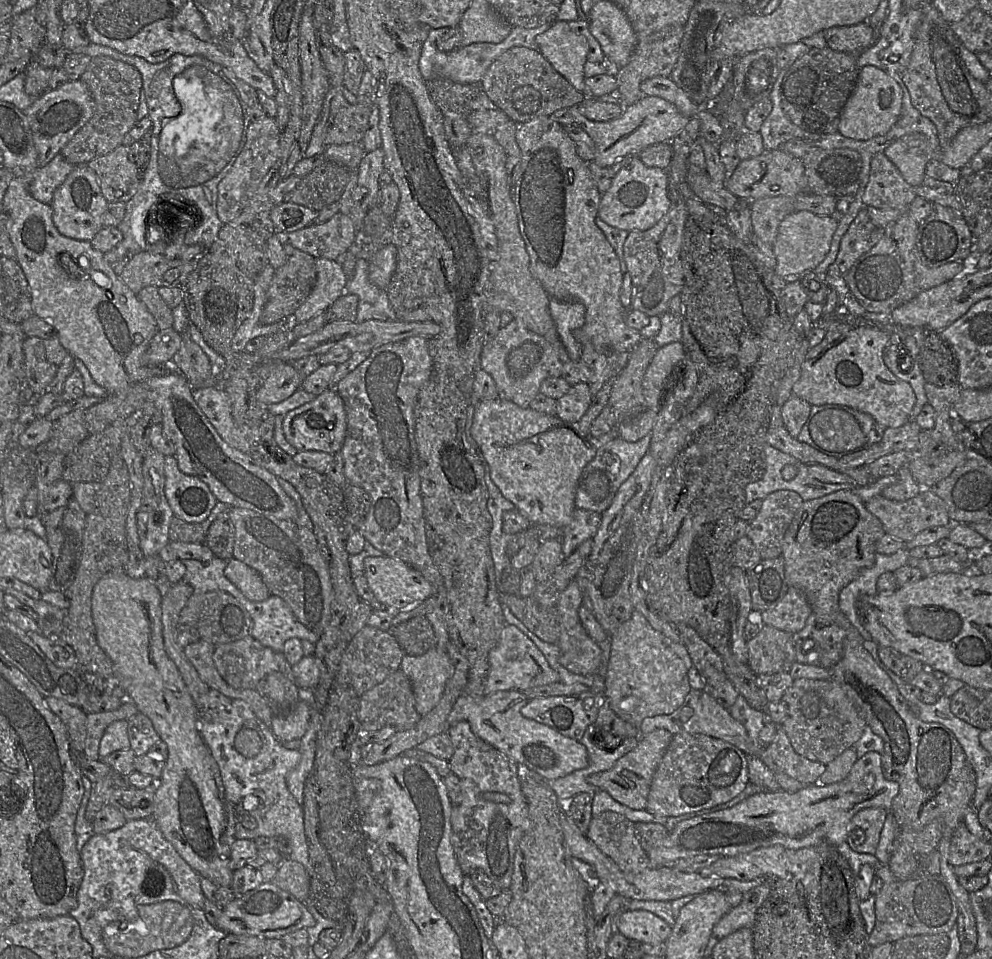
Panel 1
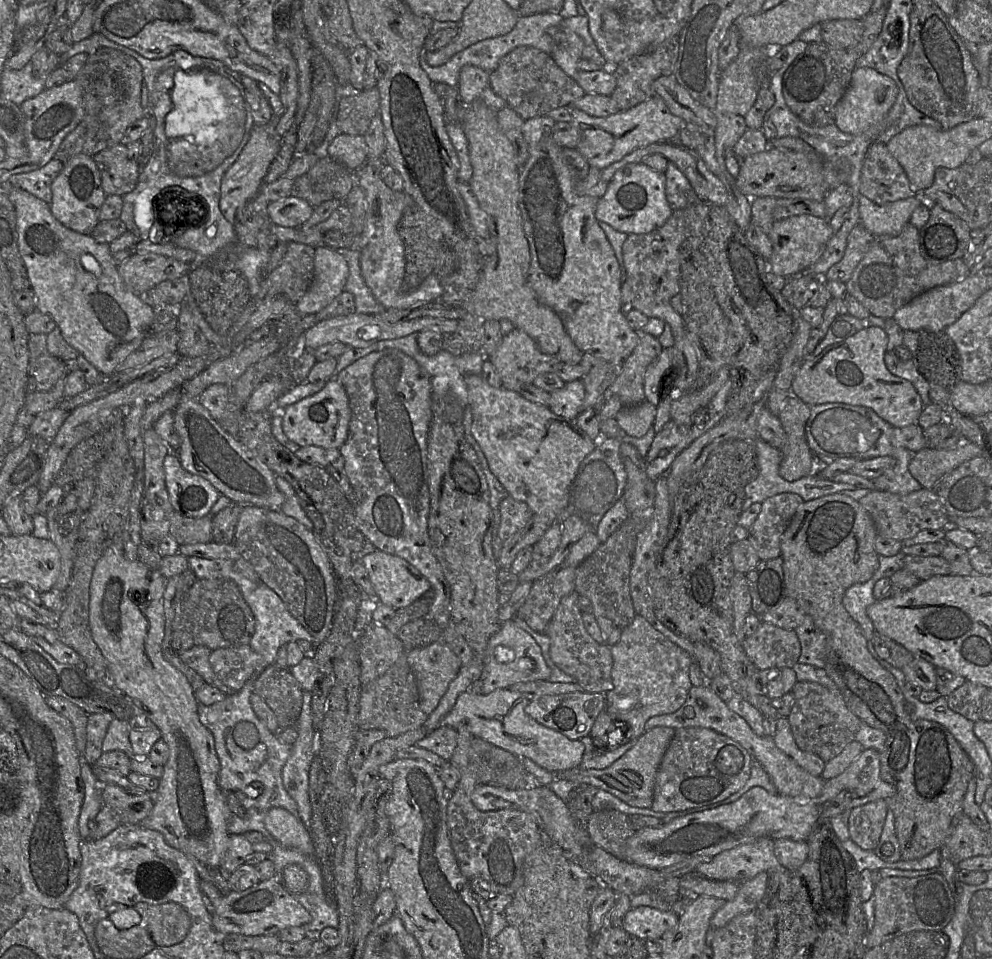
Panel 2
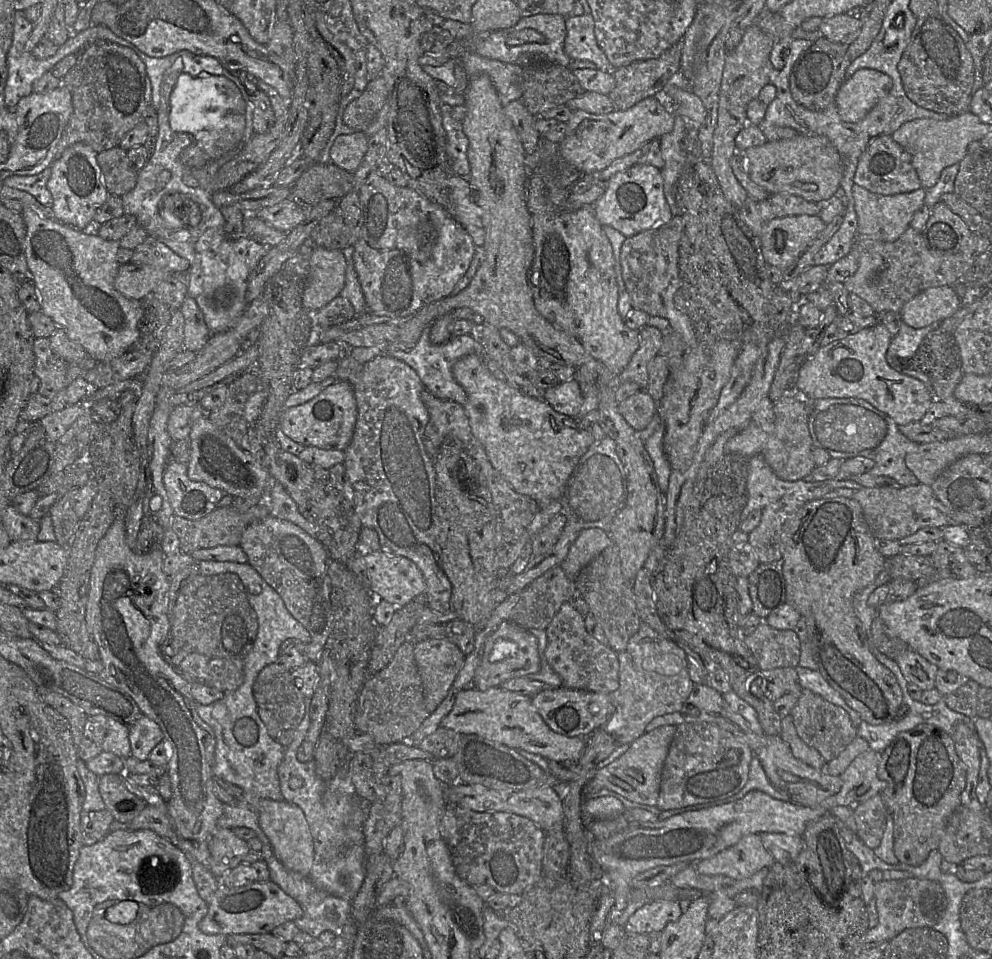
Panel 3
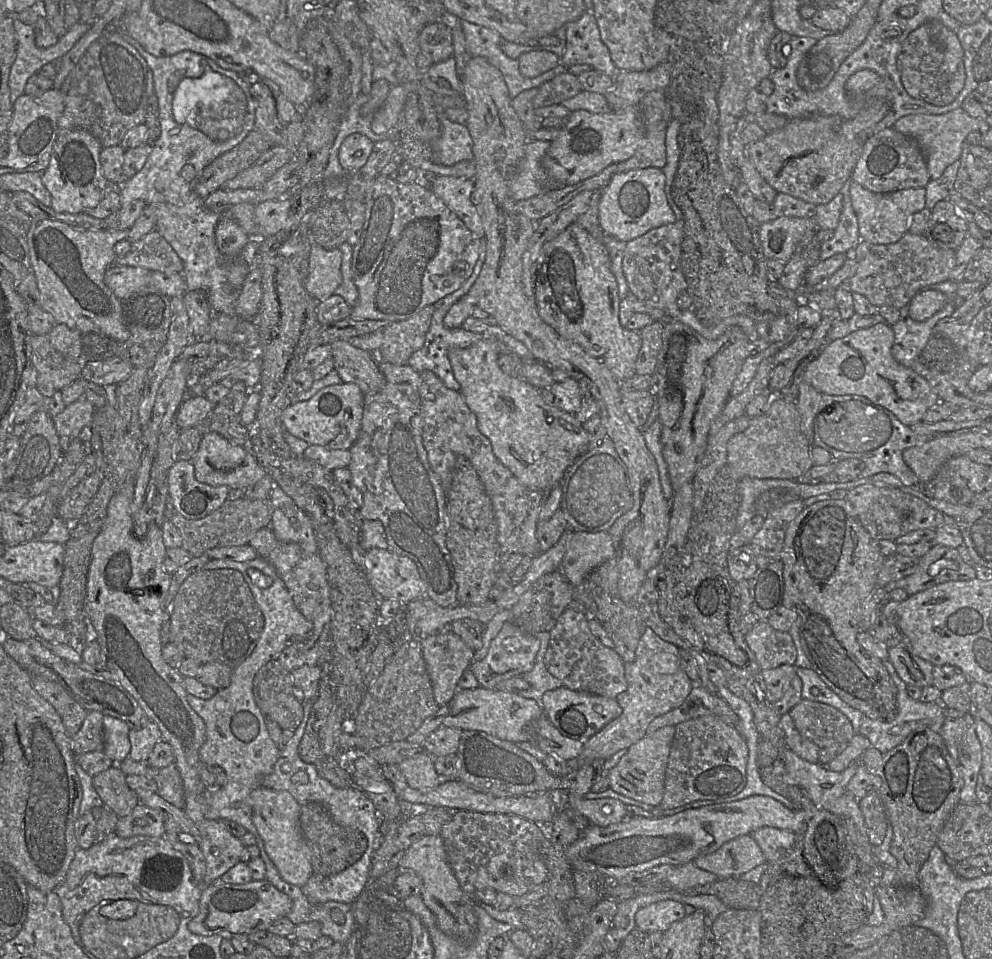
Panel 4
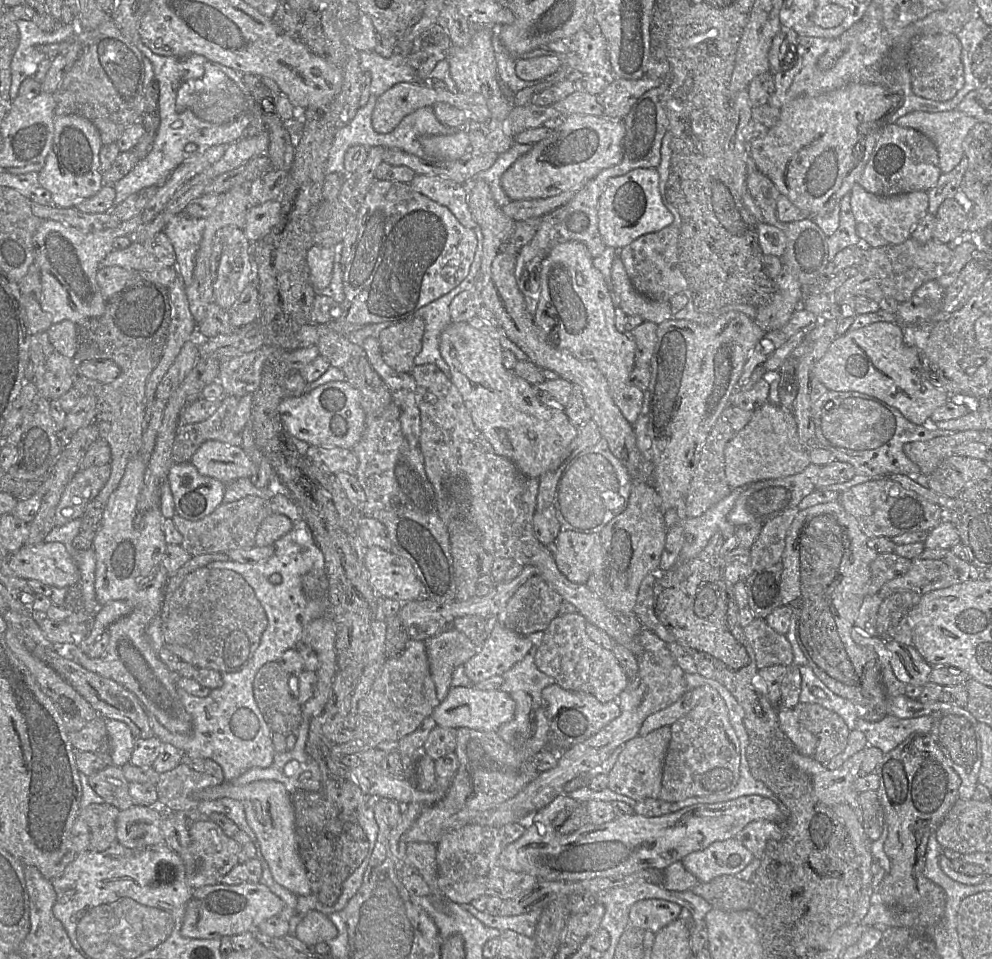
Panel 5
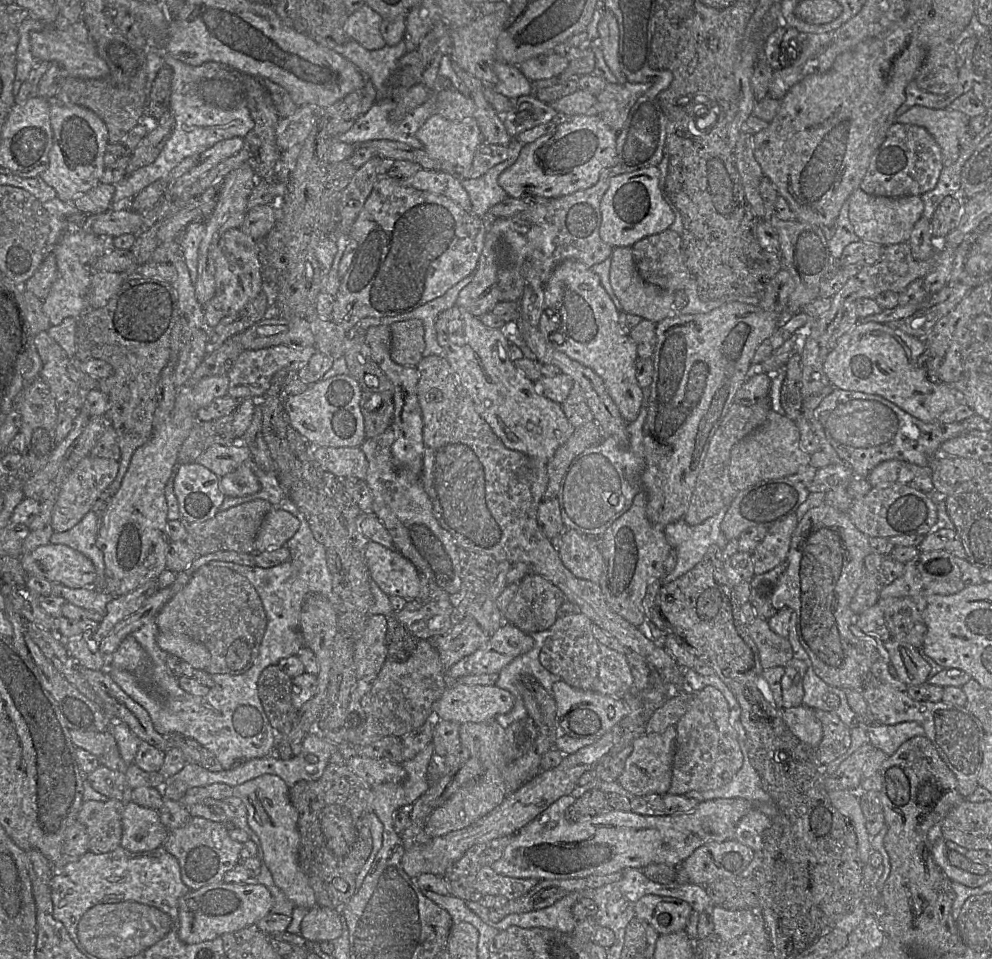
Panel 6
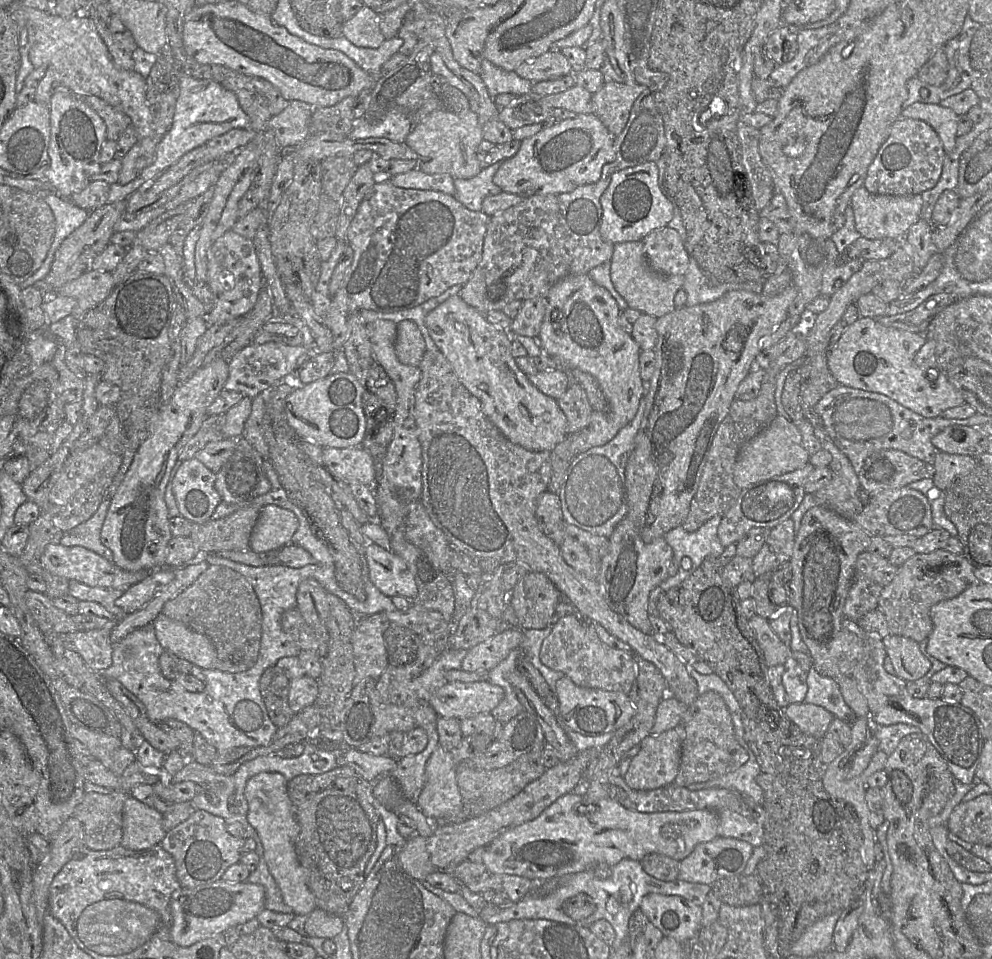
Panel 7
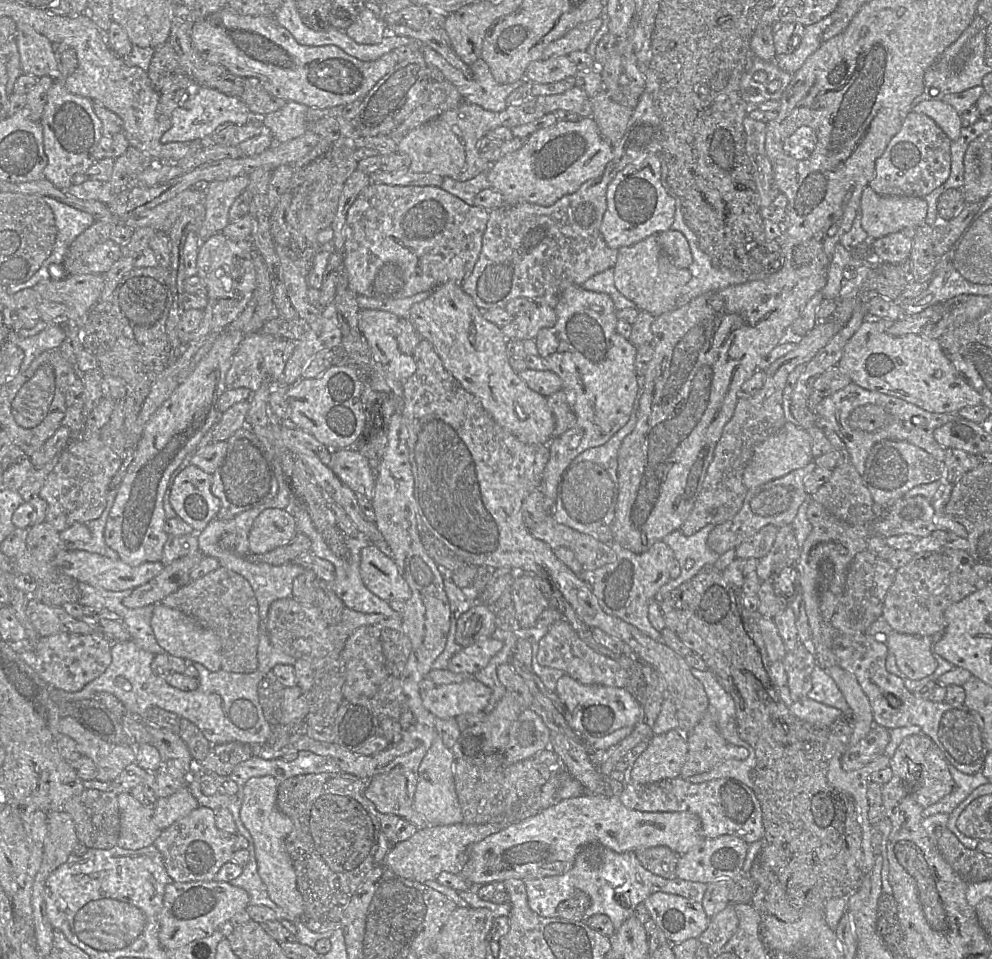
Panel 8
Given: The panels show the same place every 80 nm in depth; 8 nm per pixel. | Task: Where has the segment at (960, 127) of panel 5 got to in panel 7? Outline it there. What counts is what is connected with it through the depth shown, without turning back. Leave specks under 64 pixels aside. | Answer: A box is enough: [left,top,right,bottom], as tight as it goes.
[902,102,962,153]

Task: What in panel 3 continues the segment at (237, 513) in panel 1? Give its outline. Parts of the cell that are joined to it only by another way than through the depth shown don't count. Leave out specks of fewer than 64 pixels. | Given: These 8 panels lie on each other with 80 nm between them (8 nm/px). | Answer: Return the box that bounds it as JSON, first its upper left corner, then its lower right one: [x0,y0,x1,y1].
[239,515,333,663]

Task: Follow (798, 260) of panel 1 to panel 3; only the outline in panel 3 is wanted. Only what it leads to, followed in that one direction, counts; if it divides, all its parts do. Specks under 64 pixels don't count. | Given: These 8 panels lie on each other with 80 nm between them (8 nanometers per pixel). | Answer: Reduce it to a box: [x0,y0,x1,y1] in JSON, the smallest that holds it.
[760,215,825,270]

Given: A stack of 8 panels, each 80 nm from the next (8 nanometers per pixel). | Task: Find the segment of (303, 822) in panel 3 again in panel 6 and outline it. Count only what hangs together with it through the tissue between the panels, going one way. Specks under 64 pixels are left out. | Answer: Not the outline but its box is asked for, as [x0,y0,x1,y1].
[178,774,316,910]

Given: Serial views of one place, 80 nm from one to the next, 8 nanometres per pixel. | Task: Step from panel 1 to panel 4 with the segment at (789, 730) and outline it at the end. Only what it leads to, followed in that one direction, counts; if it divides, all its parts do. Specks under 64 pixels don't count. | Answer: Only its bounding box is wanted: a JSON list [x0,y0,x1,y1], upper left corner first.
[790,699,855,765]

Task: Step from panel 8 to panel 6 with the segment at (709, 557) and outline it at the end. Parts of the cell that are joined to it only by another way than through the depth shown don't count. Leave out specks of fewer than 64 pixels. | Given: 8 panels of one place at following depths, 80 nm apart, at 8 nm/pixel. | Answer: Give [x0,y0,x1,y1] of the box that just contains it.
[661,508,728,586]

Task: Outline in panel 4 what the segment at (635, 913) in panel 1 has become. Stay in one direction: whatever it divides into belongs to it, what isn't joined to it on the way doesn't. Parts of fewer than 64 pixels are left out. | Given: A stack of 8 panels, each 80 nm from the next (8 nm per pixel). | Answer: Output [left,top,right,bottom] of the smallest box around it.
[634,900,685,933]

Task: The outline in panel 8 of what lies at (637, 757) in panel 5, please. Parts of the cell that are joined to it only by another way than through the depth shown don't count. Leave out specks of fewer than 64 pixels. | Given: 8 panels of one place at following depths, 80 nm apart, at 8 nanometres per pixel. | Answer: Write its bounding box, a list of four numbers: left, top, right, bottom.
[631,728,687,784]

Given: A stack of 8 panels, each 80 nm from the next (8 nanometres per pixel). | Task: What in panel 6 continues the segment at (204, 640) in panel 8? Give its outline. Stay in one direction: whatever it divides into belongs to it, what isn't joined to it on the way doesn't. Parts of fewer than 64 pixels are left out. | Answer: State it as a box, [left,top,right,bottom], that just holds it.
[157,631,210,671]

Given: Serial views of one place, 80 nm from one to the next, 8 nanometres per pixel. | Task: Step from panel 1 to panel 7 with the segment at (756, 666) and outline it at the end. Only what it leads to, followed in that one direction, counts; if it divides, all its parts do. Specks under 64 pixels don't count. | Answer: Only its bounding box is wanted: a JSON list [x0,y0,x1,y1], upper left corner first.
[749,615,791,667]

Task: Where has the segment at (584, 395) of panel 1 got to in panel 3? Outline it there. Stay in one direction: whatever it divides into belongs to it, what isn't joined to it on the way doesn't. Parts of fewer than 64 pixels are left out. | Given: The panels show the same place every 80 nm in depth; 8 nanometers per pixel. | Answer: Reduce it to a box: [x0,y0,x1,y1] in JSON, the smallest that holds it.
[543,378,582,418]

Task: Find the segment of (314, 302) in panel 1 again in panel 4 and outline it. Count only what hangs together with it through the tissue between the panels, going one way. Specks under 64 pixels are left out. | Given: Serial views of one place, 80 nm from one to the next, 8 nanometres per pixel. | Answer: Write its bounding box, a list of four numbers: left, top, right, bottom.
[305,245,342,302]

